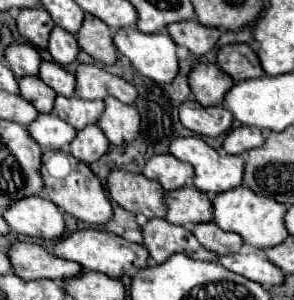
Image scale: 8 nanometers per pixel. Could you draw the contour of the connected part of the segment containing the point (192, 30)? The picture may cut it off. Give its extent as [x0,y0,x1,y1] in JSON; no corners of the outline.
[167,21,221,57]

